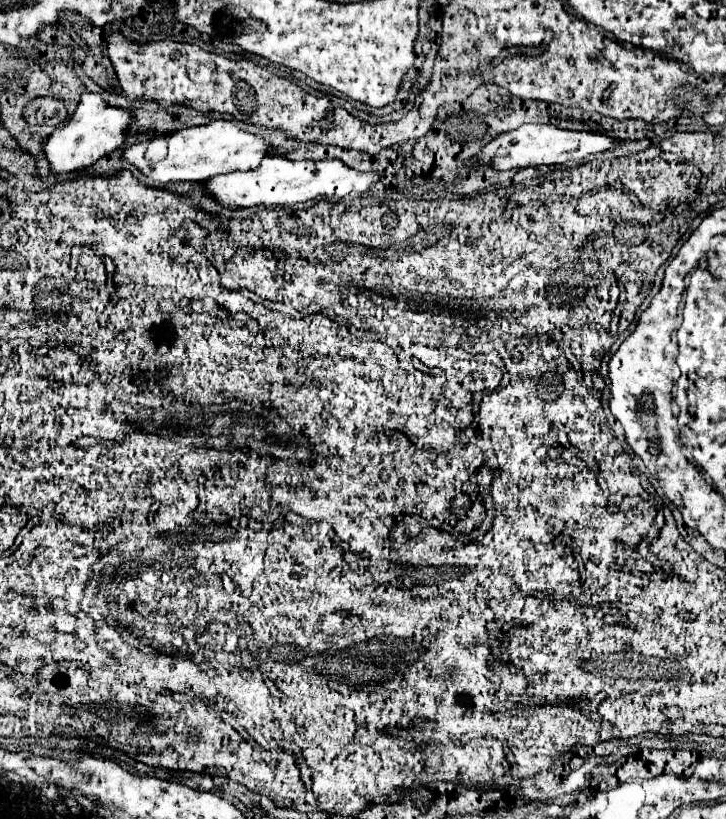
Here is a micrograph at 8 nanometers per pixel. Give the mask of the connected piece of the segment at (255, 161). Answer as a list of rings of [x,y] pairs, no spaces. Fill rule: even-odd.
[[[219,119],[219,121],[211,121],[207,125],[201,125],[201,127],[187,127],[187,129],[173,131],[169,135],[163,135],[163,137],[153,137],[147,141],[133,143],[133,145],[125,147],[121,159],[135,165],[145,177],[151,177],[157,183],[167,185],[171,181],[207,181],[211,175],[255,169],[255,167],[259,167],[259,161],[265,157],[265,151],[267,151],[267,139],[241,131],[233,121]],[[155,143],[163,143],[163,149],[159,149],[159,147],[155,149]]]

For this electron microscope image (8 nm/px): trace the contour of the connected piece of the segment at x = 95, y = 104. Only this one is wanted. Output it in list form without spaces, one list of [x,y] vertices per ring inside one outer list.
[[[83,93],[81,101],[75,109],[75,113],[69,117],[69,121],[63,127],[57,127],[45,141],[43,141],[43,153],[49,163],[49,169],[59,173],[71,173],[71,171],[83,171],[85,167],[95,165],[99,159],[109,155],[111,151],[119,149],[125,141],[129,123],[133,119],[131,111],[109,107],[99,93]]]

